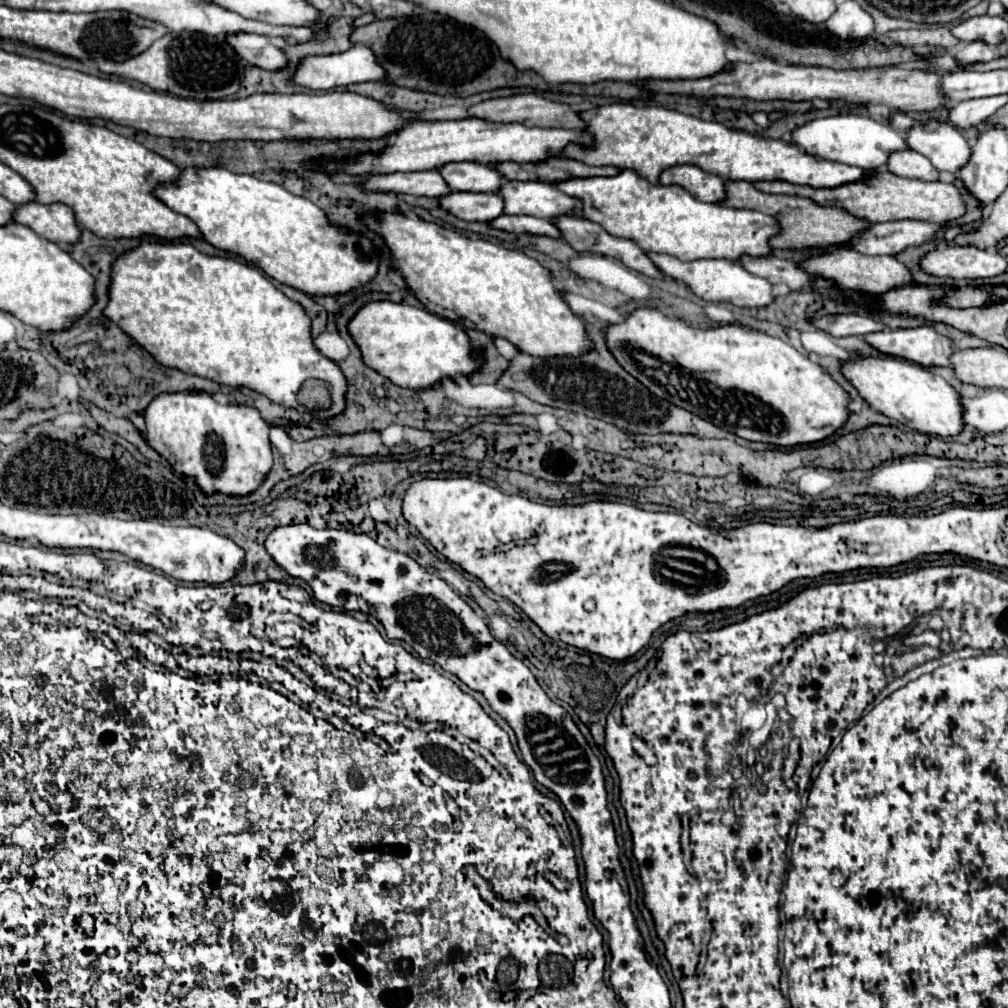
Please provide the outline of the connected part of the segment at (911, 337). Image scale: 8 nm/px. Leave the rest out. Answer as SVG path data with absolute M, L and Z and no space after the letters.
M932 326L870 332L864 340L882 354L922 366L950 366L950 354L954 352L952 340L938 334Z

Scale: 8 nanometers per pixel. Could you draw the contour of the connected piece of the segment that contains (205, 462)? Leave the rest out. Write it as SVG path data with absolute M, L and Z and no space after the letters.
M176 392L164 394L152 400L152 404L144 412L146 418L146 442L166 460L176 460L174 470L194 478L196 486L204 494L222 492L228 496L248 496L252 494L266 478L272 468L272 444L270 444L270 424L250 406L232 406L218 404L206 392Z

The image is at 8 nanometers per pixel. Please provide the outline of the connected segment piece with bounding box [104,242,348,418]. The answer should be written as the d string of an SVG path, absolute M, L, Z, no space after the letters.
M142 242L132 252L120 256L112 270L110 304L104 314L146 348L158 364L224 386L250 388L286 408L300 406L296 402L296 392L304 380L320 378L332 386L334 398L334 406L324 412L326 418L344 410L344 394L348 388L346 376L334 360L320 354L314 346L310 316L298 302L282 294L258 268L240 264L234 258L206 256L190 244Z

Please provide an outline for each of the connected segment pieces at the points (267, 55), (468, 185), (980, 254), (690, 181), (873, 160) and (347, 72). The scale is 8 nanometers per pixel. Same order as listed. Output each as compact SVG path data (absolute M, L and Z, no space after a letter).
M230 32L224 36L234 52L252 66L266 70L280 70L286 66L286 56L280 48L272 46L266 36L252 32Z
M452 162L438 168L450 190L460 192L498 192L502 184L500 172L492 166L476 162Z
M948 246L944 250L926 252L920 258L926 274L954 280L992 278L1006 272L1006 260L996 250L978 250L972 246Z
M692 164L672 166L660 174L660 184L678 184L702 202L718 202L724 198L724 182L720 176L704 172Z
M840 114L840 116L830 116L822 120L814 120L810 124L804 124L794 130L794 144L798 144L804 152L832 160L832 162L842 162L848 166L858 166L862 170L876 170L886 166L888 156L898 150L908 150L908 142L904 134L896 132L890 126L884 126L868 116L858 116L858 114Z
M354 44L352 48L348 48L346 52L340 52L340 54L304 56L300 60L298 68L294 70L294 74L290 76L290 80L304 88L330 90L330 88L338 88L338 86L356 84L356 82L380 82L380 80L384 80L384 70L376 64L376 58L372 56L372 52L368 52L368 48L364 48L364 44Z

